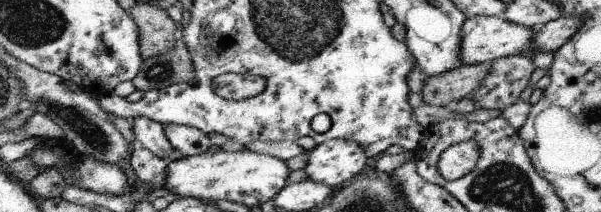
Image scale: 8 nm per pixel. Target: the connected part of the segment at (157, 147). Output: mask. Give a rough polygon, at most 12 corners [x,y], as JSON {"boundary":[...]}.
{"boundary":[[135,117],[135,146],[168,161],[181,158],[169,147],[162,124]]}

